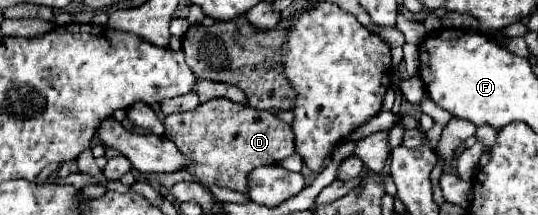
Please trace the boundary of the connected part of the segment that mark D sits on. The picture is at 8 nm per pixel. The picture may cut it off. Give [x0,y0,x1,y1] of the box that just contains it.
[164,98,294,194]

